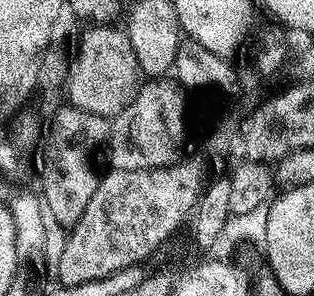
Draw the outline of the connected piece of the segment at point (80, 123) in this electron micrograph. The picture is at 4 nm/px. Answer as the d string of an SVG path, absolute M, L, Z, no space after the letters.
M72 106L58 107L50 116L53 117L44 125L35 153L35 172L37 168L37 176L41 179L39 196L51 208L60 224L71 226L87 208L87 202L91 200L97 185L99 176L93 173L93 164L89 159L100 144L102 147L108 141L110 121L99 114Z

